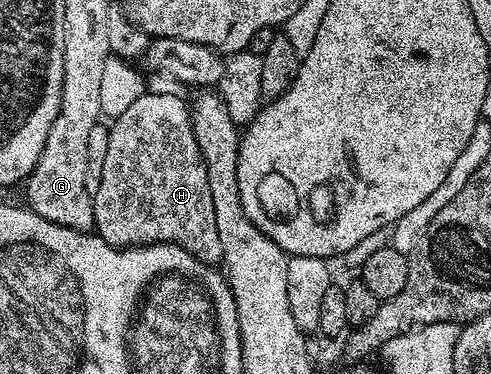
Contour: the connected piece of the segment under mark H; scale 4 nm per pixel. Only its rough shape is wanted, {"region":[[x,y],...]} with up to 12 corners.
{"region":[[146,91],[109,126],[94,229],[222,259],[191,106]]}

